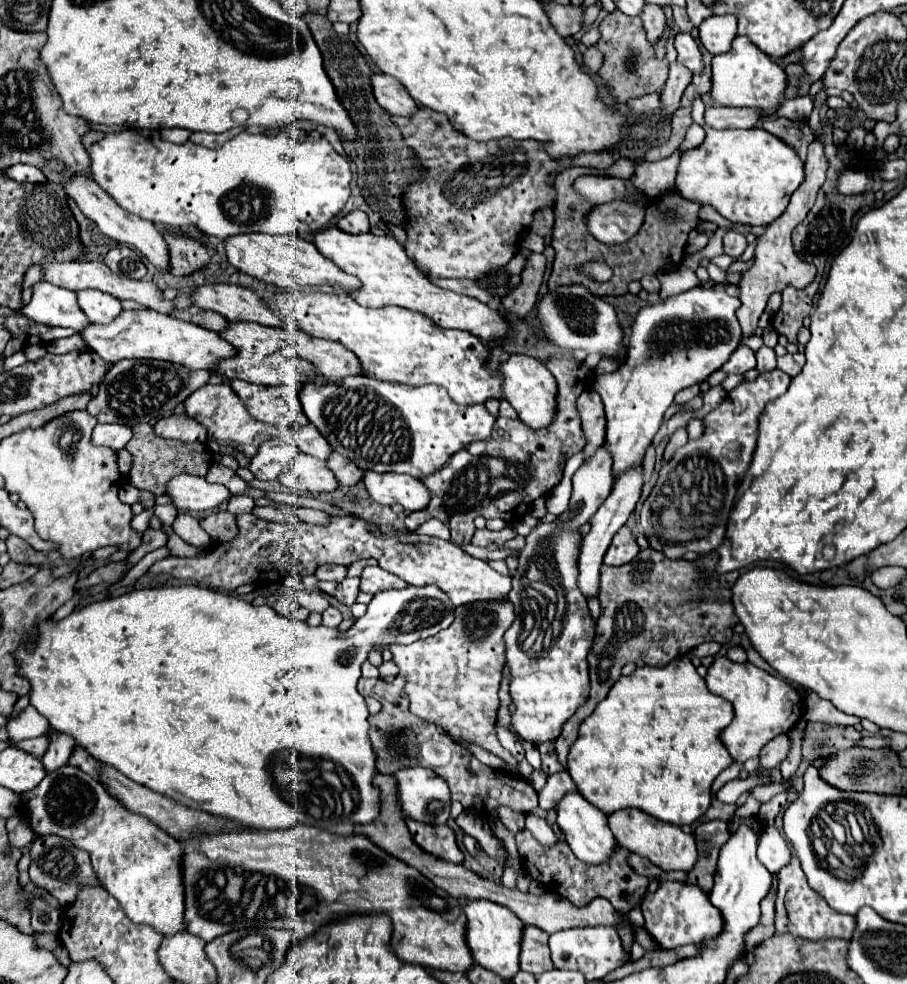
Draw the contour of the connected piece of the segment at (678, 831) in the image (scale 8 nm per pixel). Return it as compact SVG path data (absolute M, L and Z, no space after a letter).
M621 809L607 815L609 829L613 831L617 843L631 853L647 857L651 863L663 871L689 871L697 859L697 847L691 833L685 833L679 825L663 823L639 809Z

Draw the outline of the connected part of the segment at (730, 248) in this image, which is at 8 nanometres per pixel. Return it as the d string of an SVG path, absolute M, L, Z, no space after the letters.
M731 229L731 231L727 231L725 237L723 237L723 245L725 245L725 253L727 253L727 255L739 257L739 255L745 251L747 241L745 241L745 235L743 235L743 233Z

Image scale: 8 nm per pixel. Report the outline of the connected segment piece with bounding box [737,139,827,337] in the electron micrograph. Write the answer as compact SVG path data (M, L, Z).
M815 139L811 145L809 145L809 151L807 151L807 159L805 159L805 179L803 183L793 191L791 199L789 199L789 205L787 209L783 211L781 217L777 217L773 223L767 225L765 233L757 239L757 247L755 247L755 263L751 269L747 269L739 281L739 287L741 287L741 295L739 295L739 301L741 301L741 307L737 309L737 319L741 323L741 331L743 331L743 337L751 337L757 329L757 321L767 305L767 299L771 293L775 291L783 291L787 285L793 285L797 289L803 289L807 287L813 277L815 277L815 267L811 267L811 263L803 263L795 251L793 251L793 245L791 245L791 231L795 229L795 225L799 225L809 209L813 207L815 203L815 197L817 197L817 191L819 187L825 183L825 171L827 171L827 159L823 155L823 143L819 139Z

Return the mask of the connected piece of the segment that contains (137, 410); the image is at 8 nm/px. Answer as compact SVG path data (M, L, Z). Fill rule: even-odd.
M125 359L113 363L111 373L99 385L99 393L89 401L87 413L91 413L99 423L149 423L163 413L173 411L179 403L183 403L193 391L203 387L211 377L209 369L191 371L185 365L157 361L157 359Z

